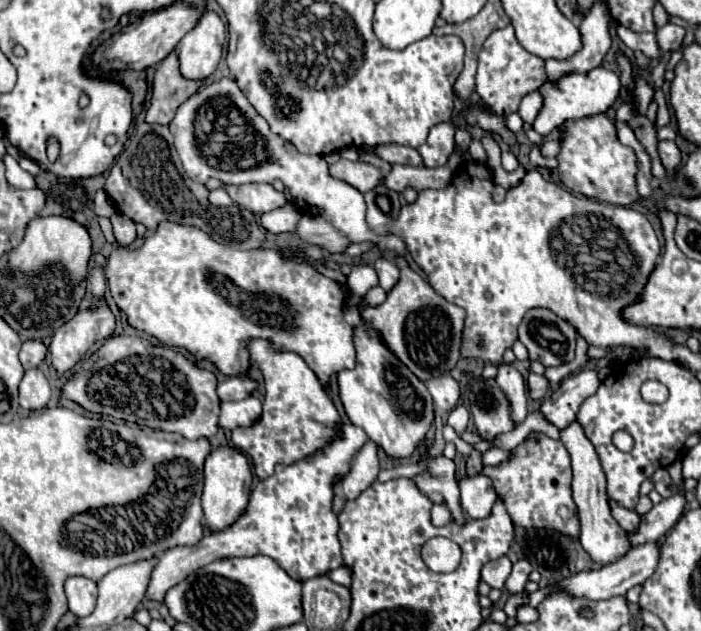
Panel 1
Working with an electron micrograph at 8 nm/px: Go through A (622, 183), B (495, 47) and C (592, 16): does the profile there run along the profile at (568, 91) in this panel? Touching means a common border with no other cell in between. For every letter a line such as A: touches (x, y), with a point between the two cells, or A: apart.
A: touches (580, 117)
B: touches (541, 84)
C: touches (575, 71)

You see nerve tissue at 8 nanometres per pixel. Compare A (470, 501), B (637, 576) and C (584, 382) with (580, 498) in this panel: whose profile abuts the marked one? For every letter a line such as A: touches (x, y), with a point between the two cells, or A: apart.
A: apart
B: touches (616, 559)
C: touches (568, 425)

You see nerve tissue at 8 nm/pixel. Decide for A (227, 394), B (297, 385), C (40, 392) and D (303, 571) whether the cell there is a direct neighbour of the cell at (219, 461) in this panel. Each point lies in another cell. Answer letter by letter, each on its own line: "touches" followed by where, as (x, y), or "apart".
A: apart
B: touches (245, 455)
C: apart
D: touches (239, 516)

